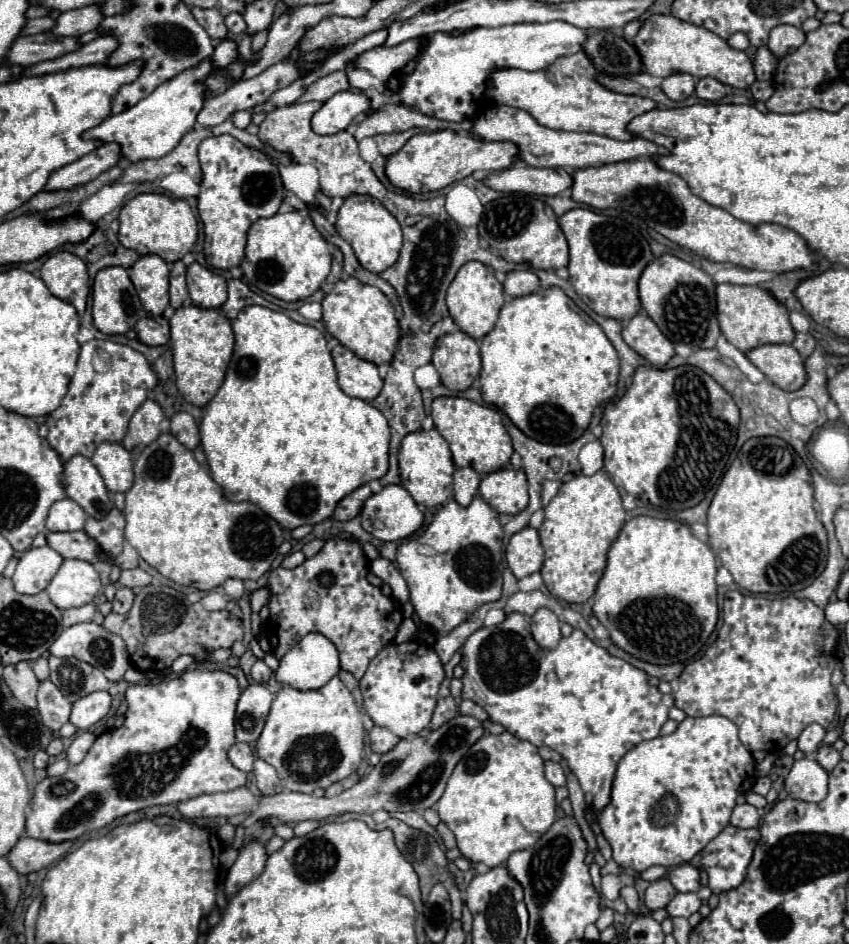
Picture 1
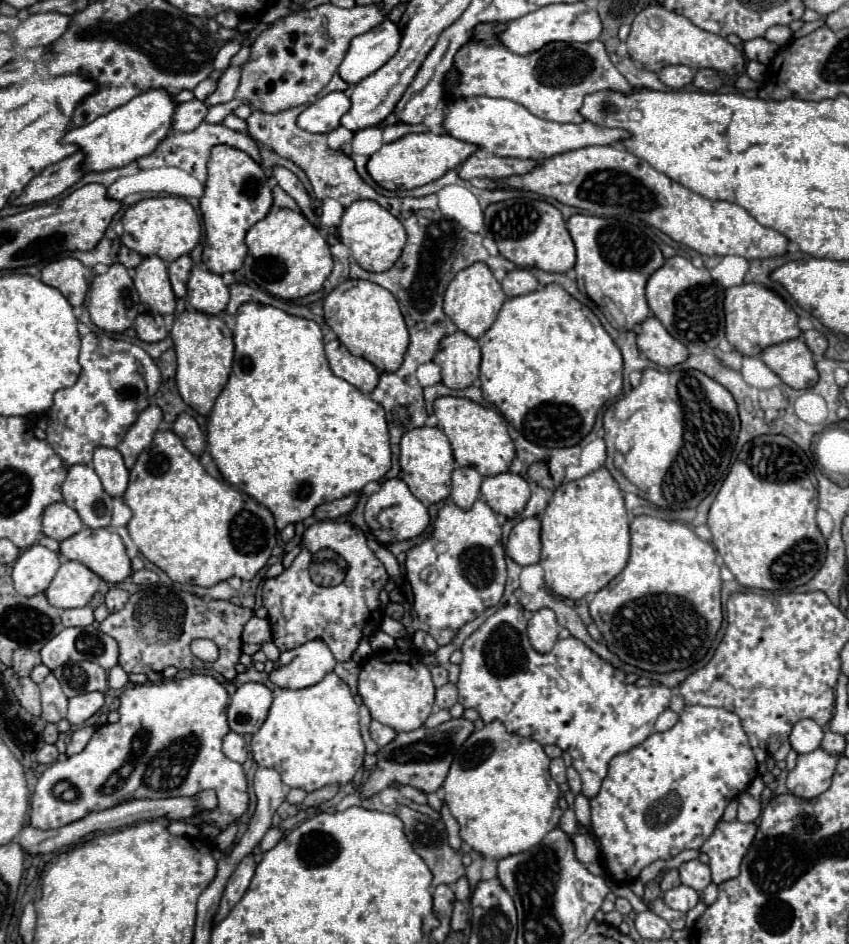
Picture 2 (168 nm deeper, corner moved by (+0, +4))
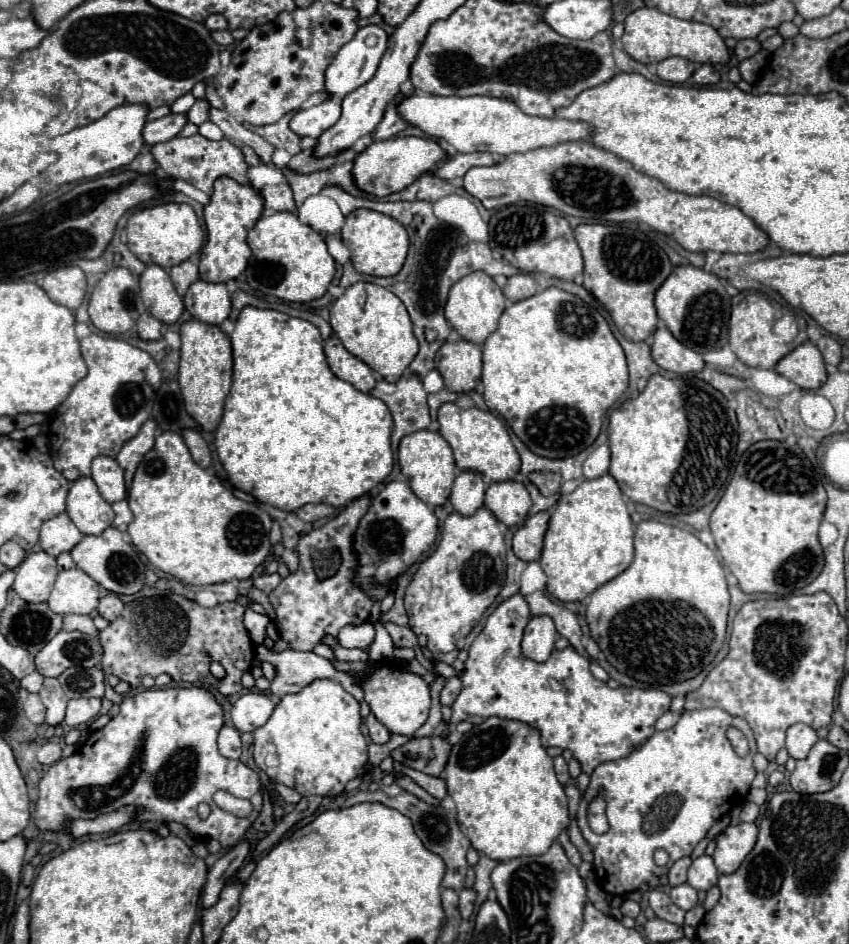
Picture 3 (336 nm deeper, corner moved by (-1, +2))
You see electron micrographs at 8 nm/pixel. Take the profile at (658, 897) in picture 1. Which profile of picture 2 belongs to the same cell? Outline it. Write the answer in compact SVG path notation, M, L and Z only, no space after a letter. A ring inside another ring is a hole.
M669 869L665 875L663 875L663 879L661 879L661 883L659 883L659 887L661 887L661 891L669 891L669 889L673 889L673 887L677 887L677 885L681 885L681 881L679 881L679 873L677 873L677 869Z

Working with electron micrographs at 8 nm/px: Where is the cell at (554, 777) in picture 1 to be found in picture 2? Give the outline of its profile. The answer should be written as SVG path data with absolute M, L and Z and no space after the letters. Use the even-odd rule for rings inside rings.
M551 759L551 777L557 783L565 783L565 765L563 765L563 759Z

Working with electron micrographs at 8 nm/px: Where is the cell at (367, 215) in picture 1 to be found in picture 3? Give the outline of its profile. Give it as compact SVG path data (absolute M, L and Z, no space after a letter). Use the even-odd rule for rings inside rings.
M358 209L346 217L346 225L342 229L342 241L350 249L350 261L354 269L358 273L374 277L396 275L402 269L408 253L406 229L396 219L370 209Z

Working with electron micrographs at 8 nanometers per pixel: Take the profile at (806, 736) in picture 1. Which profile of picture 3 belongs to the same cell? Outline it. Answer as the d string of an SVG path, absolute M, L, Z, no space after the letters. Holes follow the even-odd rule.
M796 723L788 729L788 741L786 741L786 749L790 753L792 759L806 759L808 751L812 749L812 745L818 741L818 735L812 727L804 725L804 723Z

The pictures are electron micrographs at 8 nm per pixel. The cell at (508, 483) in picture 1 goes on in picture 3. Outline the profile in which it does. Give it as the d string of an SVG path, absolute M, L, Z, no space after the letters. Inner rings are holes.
M500 481L492 483L486 491L484 505L496 515L498 521L502 521L508 527L522 525L532 501L526 491L526 487L518 481Z

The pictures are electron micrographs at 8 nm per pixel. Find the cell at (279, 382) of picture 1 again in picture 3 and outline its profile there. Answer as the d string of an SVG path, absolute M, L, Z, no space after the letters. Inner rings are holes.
M246 307L238 315L230 341L234 379L226 397L222 421L214 433L214 443L236 489L246 493L254 491L260 503L284 511L298 511L306 503L322 501L328 501L332 507L344 507L348 501L372 491L392 473L392 415L386 403L358 391L330 371L320 331L312 323L272 309Z

